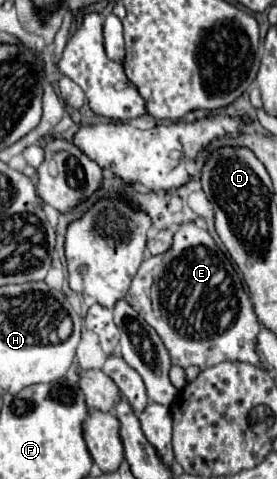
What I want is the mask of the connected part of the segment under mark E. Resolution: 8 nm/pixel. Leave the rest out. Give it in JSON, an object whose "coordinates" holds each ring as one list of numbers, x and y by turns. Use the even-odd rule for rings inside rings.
{"coordinates":[[195,222,181,224,173,236,173,246,159,254,149,256,137,276,133,278,131,286,149,286,149,308,143,306,143,318,157,330,163,344,167,346,171,354,171,362,187,368,187,366,199,366,201,370,215,366,219,362,249,362,253,366,261,366,261,358,257,354,257,334,261,330,259,320,255,318,253,306,249,296,243,290,243,284,233,268,233,264,227,260,227,256,219,250,211,234,203,228,199,228]]}

